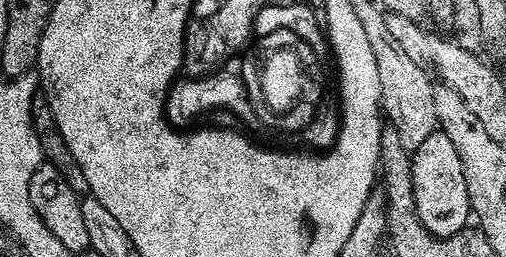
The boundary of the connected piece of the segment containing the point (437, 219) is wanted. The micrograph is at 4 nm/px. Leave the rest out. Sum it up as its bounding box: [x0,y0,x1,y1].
[411,131,471,237]

